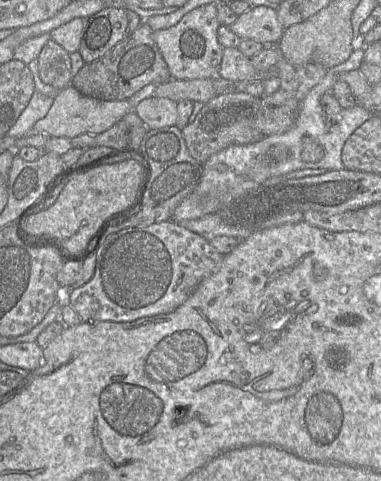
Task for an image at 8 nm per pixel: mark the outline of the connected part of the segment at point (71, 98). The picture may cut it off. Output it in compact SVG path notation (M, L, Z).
M70 84L57 93L47 115L34 124L32 131L48 134L51 137L76 137L82 134L98 134L111 128L131 111L134 110L127 99L120 101L95 99L81 94Z

